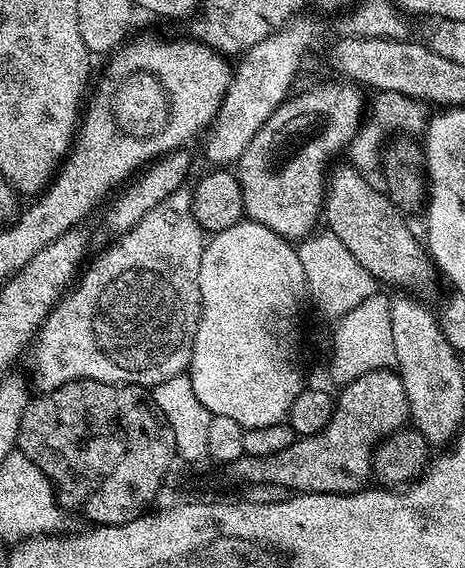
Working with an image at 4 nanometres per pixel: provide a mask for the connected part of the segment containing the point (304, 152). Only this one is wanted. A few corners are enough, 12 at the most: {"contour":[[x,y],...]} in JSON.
{"contour":[[364,91],[296,93],[237,163],[244,215],[288,240],[320,225]]}

